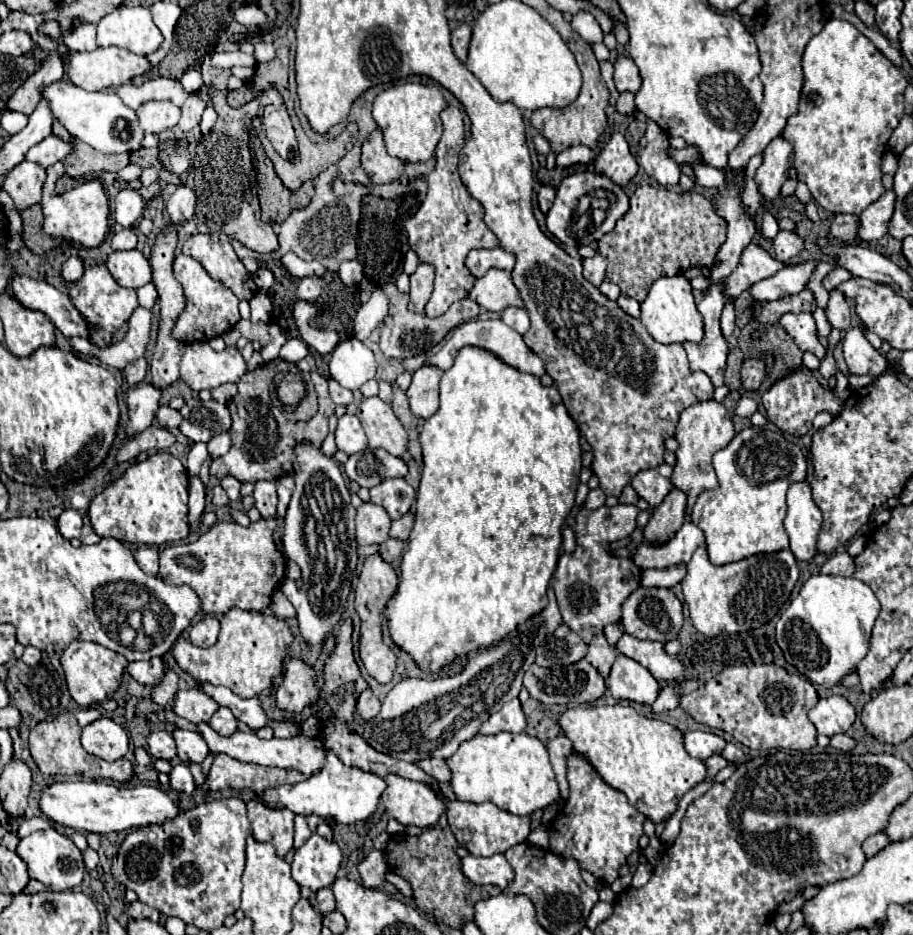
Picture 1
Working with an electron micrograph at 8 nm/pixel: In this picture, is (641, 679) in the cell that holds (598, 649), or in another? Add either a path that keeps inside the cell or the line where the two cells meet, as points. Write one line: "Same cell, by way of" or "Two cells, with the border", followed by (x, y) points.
Two cells, with the border (606, 680), (609, 677), (610, 671), (612, 670), (613, 664), (615, 663), (618, 653)

